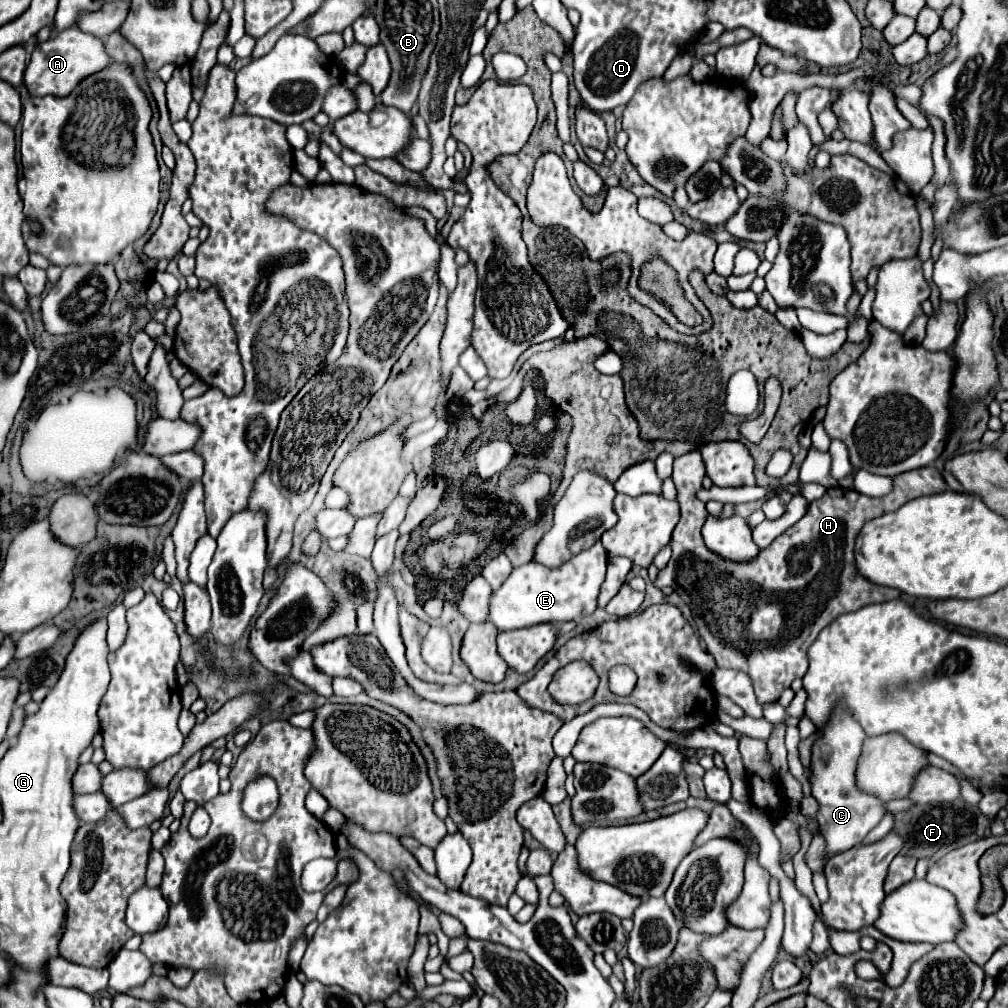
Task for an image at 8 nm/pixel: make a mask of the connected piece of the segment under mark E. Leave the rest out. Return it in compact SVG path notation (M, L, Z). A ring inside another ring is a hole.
M596 542L592 548L582 550L578 556L554 570L536 562L514 568L506 582L500 586L500 590L492 592L488 620L498 628L498 632L528 628L544 622L578 622L580 618L590 616L598 608L598 594L606 576L606 564L606 550L600 542Z

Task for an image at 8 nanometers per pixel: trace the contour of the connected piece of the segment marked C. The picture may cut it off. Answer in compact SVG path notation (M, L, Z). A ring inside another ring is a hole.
M840 706L834 710L834 716L820 732L822 736L812 748L812 796L820 804L816 818L820 822L820 834L826 840L824 854L836 856L844 850L850 850L852 846L858 846L864 836L882 820L886 810L882 806L882 800L870 794L862 794L856 788L854 772L862 752L862 742L866 738L860 724Z

